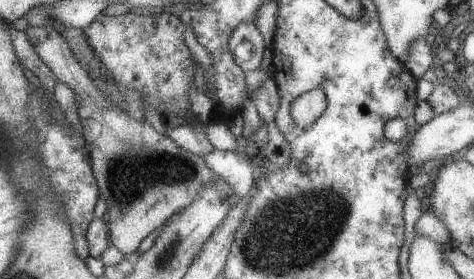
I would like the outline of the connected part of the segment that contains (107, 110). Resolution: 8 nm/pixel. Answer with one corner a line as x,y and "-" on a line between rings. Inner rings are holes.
27,27
24,32
58,82
67,84
79,96
78,116
92,160
92,171
100,196
108,206
108,238
119,252
133,258
142,240
176,212
187,208
201,188
219,176
207,166
204,157
185,151
169,136
157,132
149,122
131,120
123,110
111,104
111,100
93,86
90,74
79,64
67,40
55,28

